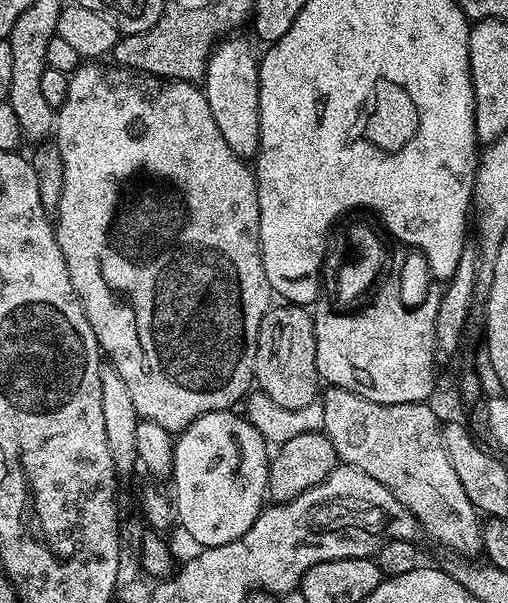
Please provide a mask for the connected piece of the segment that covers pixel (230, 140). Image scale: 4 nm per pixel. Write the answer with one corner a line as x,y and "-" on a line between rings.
236,35
221,40
208,57
202,88
206,103
210,103
214,123
218,123
218,131
222,131
222,139
226,139
230,151
245,159
255,158
260,149
260,66
257,54
252,54
251,47
239,41

